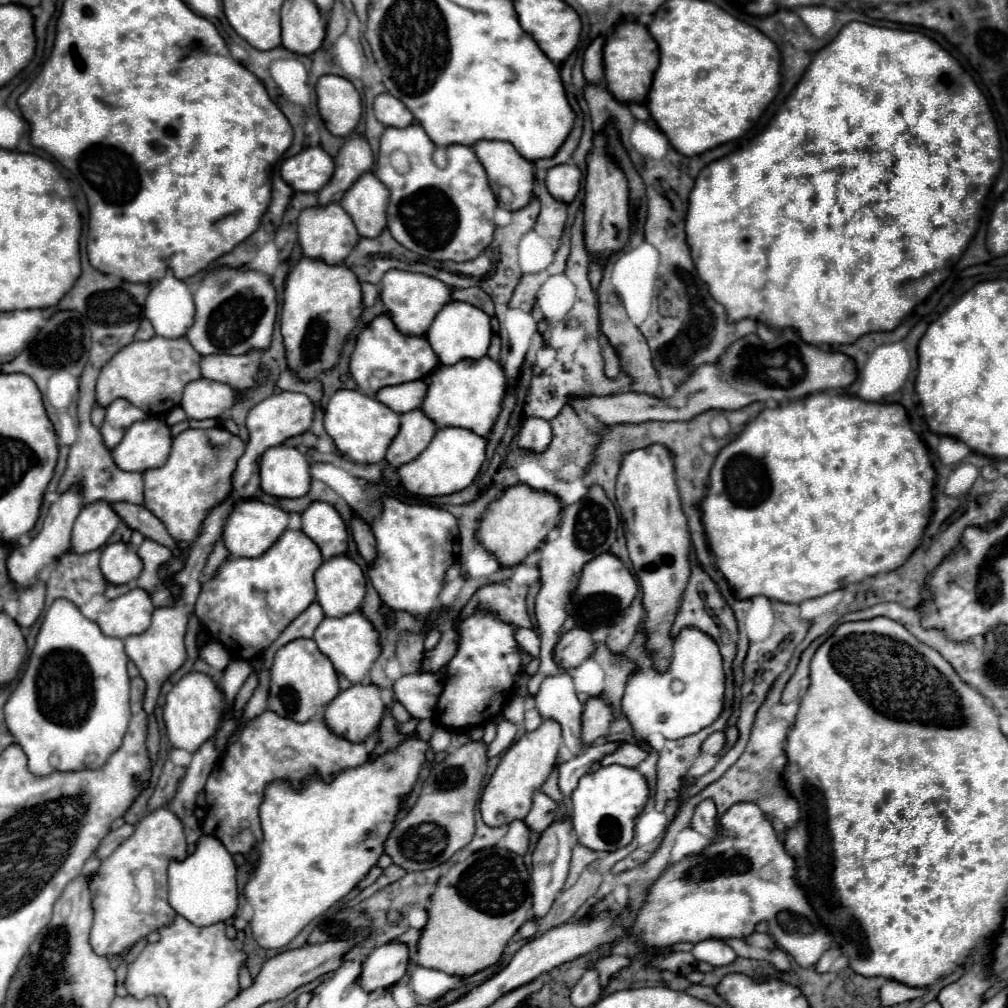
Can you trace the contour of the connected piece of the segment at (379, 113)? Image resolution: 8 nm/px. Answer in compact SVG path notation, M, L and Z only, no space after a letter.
M382 93L374 99L374 113L376 119L386 127L408 127L414 121L408 107L390 93Z

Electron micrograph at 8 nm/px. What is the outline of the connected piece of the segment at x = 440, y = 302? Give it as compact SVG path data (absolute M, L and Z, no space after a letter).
M392 269L380 281L380 299L384 303L384 315L392 319L402 335L422 337L430 329L434 315L450 301L450 287L428 275Z

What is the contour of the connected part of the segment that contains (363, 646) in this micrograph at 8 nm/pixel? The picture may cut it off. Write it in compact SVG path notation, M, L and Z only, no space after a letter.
M354 611L352 615L344 615L340 619L332 619L326 617L318 629L314 631L314 643L318 645L320 653L326 655L330 659L330 663L334 665L338 675L344 675L352 685L362 683L372 667L372 663L376 661L376 657L380 655L380 645L378 645L378 633L372 627L372 623L368 619L362 617L360 611Z

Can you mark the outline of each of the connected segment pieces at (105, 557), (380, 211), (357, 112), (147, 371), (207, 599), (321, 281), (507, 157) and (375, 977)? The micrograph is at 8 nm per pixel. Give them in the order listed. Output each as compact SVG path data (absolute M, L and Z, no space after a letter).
M112 543L112 545L106 545L102 549L100 571L106 579L106 583L122 585L122 583L134 581L136 575L140 575L142 563L140 563L140 557L136 555L136 551L130 545Z
M374 173L362 175L340 201L344 211L352 217L360 237L376 239L386 229L388 189Z
M324 75L316 83L318 109L332 135L350 137L362 115L362 101L354 85L338 75Z
M156 335L148 341L126 345L102 367L96 381L96 403L108 407L116 399L126 399L146 413L162 413L170 405L178 405L184 387L200 377L200 355L186 337L164 339Z
M284 531L284 535L256 559L228 559L216 575L202 583L196 601L196 615L210 633L210 641L222 643L234 659L254 661L264 649L316 599L314 571L322 565L316 543L302 531Z
M302 257L286 279L280 313L280 333L284 337L286 365L304 383L338 365L342 347L362 315L362 291L356 275L344 267L330 267L322 261Z
M480 141L474 147L476 157L488 173L490 185L508 187L514 195L506 209L516 211L530 203L534 185L534 167L508 141Z
M392 941L382 947L376 947L362 965L360 981L364 991L376 991L380 987L386 989L398 983L406 975L406 967L408 967L408 945Z

